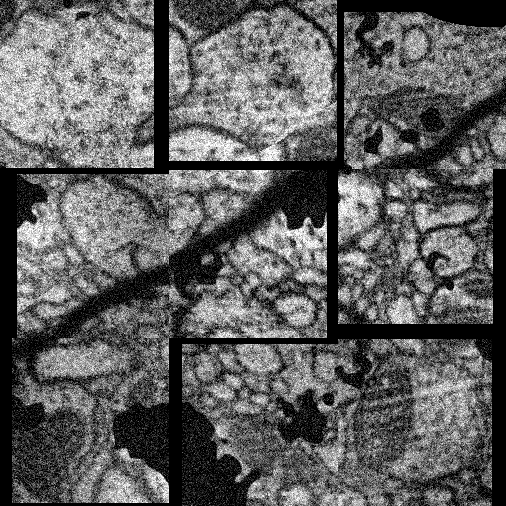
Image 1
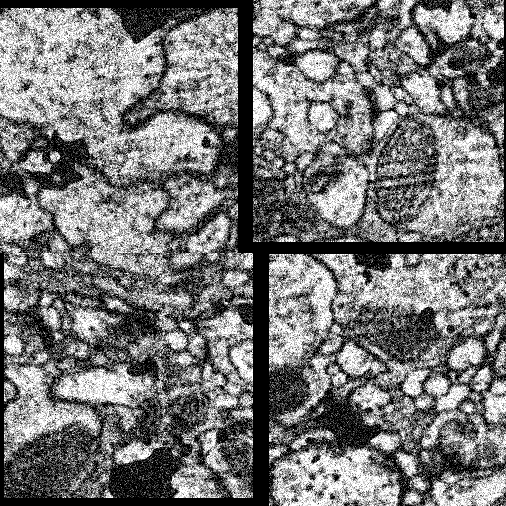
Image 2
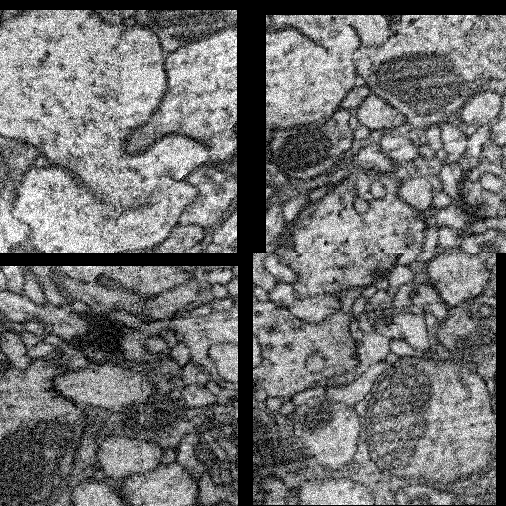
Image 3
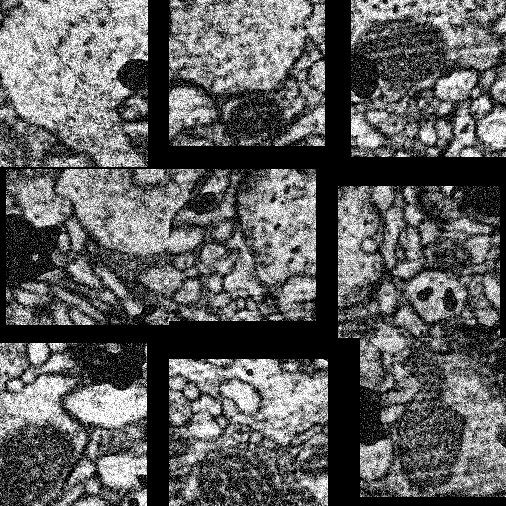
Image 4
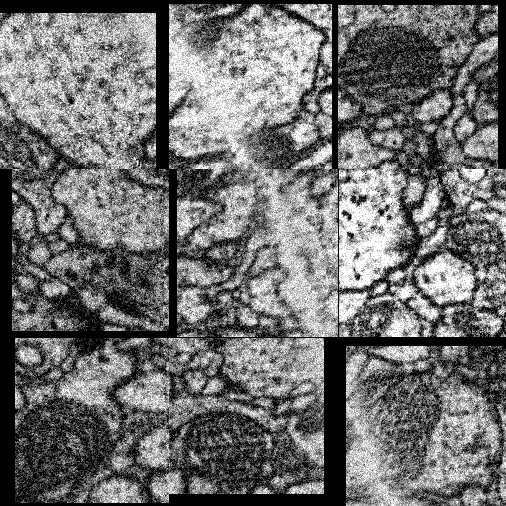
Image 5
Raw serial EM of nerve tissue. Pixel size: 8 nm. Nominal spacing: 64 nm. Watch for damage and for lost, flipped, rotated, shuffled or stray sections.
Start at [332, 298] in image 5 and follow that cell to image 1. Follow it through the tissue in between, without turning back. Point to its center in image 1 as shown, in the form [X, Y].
[298, 311]

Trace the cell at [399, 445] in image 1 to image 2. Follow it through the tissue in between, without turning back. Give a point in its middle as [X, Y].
[464, 190]

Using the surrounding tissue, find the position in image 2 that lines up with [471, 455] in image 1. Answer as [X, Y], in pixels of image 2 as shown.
[490, 211]

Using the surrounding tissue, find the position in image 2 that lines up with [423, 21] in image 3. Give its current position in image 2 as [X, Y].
[402, 269]

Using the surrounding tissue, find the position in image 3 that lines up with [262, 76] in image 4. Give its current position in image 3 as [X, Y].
[310, 112]

